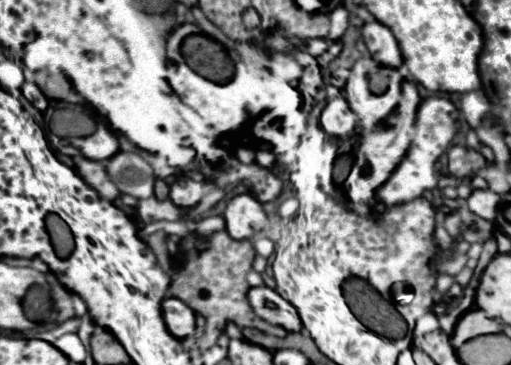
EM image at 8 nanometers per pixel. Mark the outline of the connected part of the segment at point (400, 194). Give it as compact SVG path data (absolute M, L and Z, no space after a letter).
M430 96L422 102L418 110L418 122L416 122L416 134L412 138L410 150L400 162L400 166L392 172L392 176L378 188L378 200L386 206L396 206L402 202L410 202L418 196L422 196L424 190L436 188L436 172L434 164L444 154L444 150L450 146L454 132L456 132L456 120L458 120L458 108L452 100L442 96Z

